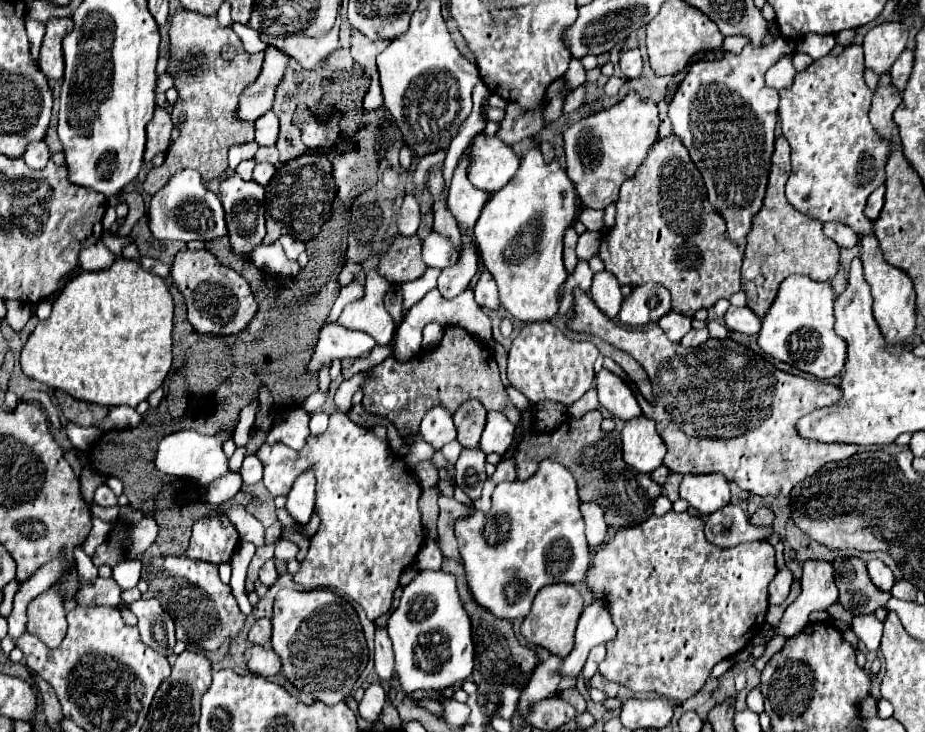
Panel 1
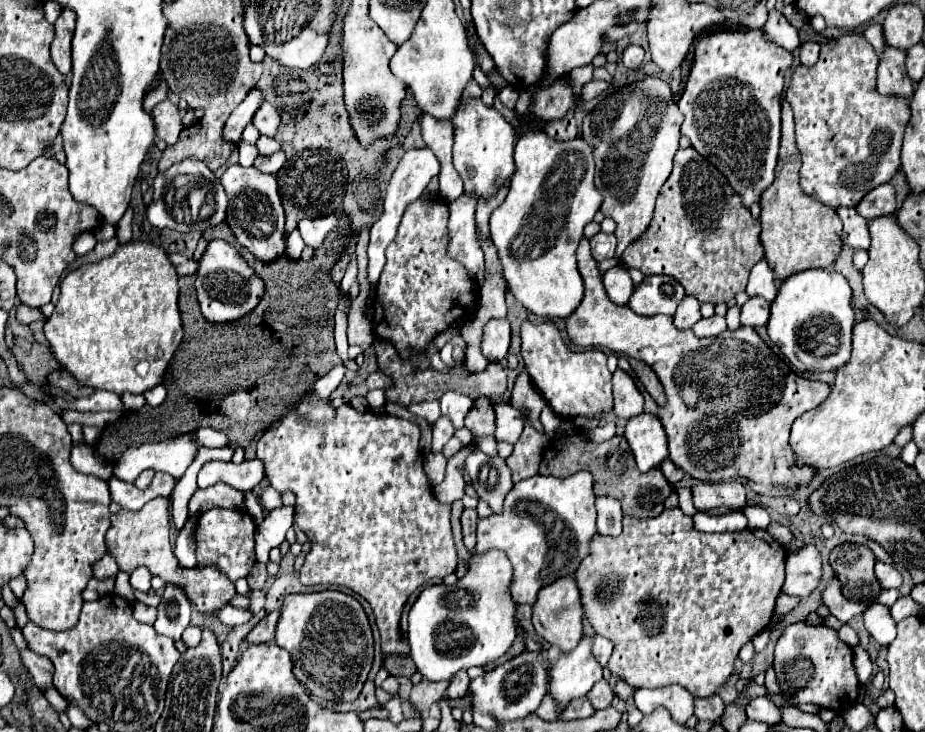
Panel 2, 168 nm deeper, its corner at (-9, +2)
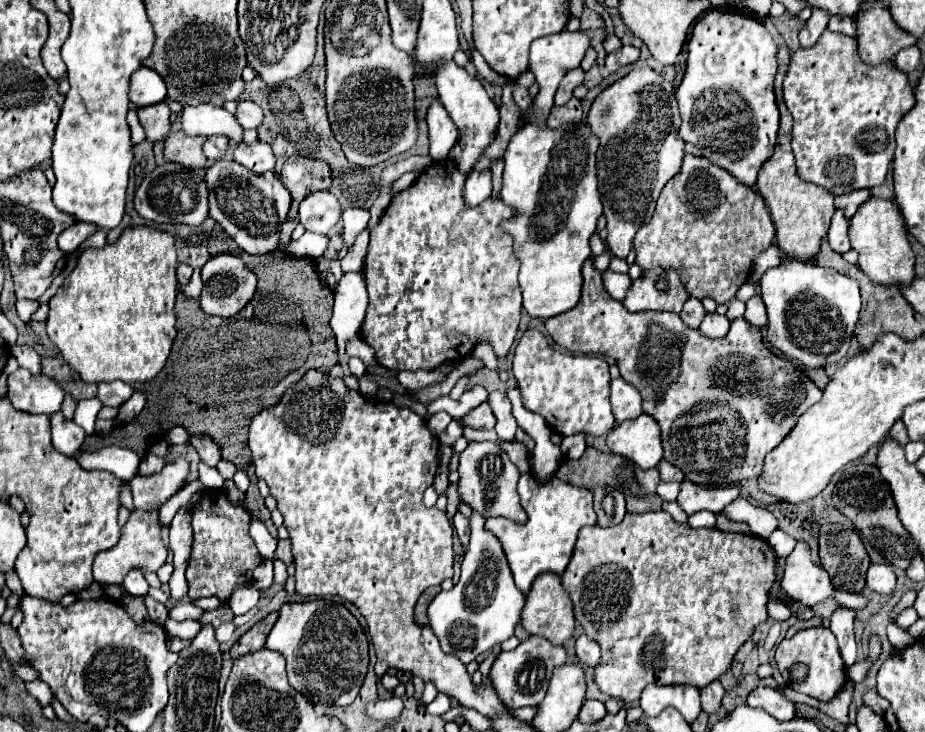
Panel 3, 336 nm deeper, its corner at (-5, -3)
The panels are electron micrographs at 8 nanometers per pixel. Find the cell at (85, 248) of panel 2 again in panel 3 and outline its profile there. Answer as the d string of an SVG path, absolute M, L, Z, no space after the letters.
M74 224L74 226L68 226L58 236L58 246L60 246L62 252L70 254L70 252L74 252L94 232L96 232L96 226L92 226L92 224Z

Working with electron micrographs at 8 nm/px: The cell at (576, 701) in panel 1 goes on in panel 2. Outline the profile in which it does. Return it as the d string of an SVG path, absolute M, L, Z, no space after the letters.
M602 679L602 681L598 681L598 683L592 687L592 691L590 691L586 697L592 701L594 709L604 709L604 707L608 707L608 705L610 705L610 701L612 701L614 693L610 691L608 683Z

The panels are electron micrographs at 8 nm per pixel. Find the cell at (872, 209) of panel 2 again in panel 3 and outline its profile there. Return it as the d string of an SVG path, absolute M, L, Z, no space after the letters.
M852 190L852 192L846 192L846 194L840 194L840 196L834 196L834 204L836 208L840 208L844 212L844 216L850 220L852 214L858 210L860 202L868 200L872 196L870 190Z

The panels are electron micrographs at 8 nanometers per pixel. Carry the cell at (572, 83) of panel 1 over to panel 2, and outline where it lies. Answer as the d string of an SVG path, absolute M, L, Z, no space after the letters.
M590 81L590 83L586 83L584 87L582 87L582 93L580 93L580 99L582 101L590 101L590 99L594 99L594 97L598 97L598 95L602 95L602 93L606 93L608 91L608 83L606 81Z

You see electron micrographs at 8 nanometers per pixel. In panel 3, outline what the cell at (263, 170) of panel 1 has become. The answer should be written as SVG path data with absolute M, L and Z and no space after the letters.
M256 140L252 144L238 144L234 148L234 160L240 162L242 166L246 166L248 170L256 172L256 174L272 172L274 162L276 162L270 146L260 142L260 140Z

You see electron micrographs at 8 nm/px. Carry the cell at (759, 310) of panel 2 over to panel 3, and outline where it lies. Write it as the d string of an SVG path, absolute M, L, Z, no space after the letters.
M756 294L752 296L748 302L746 302L746 314L744 318L752 324L752 326L758 326L758 328L764 328L768 324L768 318L766 318L766 306L764 306L764 300Z

